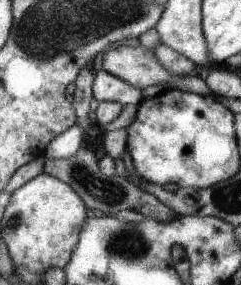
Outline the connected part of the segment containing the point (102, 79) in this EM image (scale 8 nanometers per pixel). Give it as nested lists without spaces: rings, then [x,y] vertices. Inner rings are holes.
[[[101,70],[95,72],[92,85],[94,98],[98,101],[116,101],[120,104],[133,104],[138,106],[143,103],[143,89],[132,86],[129,82]]]

